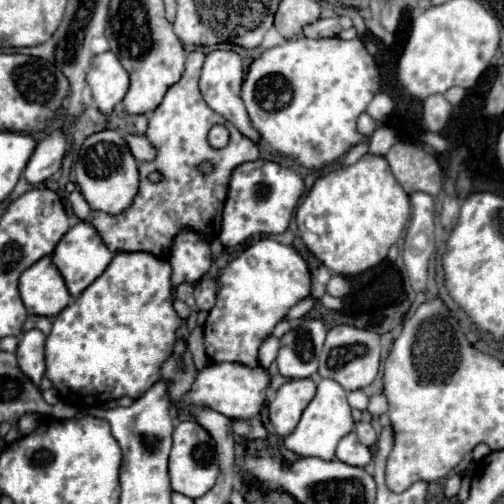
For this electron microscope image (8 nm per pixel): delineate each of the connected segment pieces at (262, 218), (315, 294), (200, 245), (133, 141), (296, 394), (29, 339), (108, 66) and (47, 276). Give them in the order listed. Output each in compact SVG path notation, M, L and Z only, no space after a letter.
M272 160L244 162L232 172L230 192L224 204L220 240L224 246L238 246L254 234L282 234L304 194L304 180L290 168L282 168Z
M320 266L312 272L312 298L320 300L326 294L326 284L330 282L332 272L326 266Z
M180 232L174 238L170 250L170 266L172 266L172 284L196 284L212 264L210 244L196 232Z
M128 134L128 136L126 136L126 144L128 144L132 156L134 156L138 162L146 162L146 160L152 160L152 158L156 156L156 150L152 148L152 144L148 142L146 136Z
M312 378L304 380L288 380L276 394L276 398L268 404L268 414L274 430L280 436L288 436L296 422L300 422L300 414L304 406L312 402L316 396L316 382Z
M28 330L22 334L16 350L20 370L34 382L34 386L40 386L40 380L46 370L44 342L46 342L46 336L40 330Z
M104 52L94 56L90 70L86 74L86 82L92 90L92 98L96 108L102 114L112 114L114 106L122 102L128 92L128 72L120 66L120 60L112 52Z
M44 256L30 266L20 276L18 288L28 314L52 318L72 302L72 296L50 256Z

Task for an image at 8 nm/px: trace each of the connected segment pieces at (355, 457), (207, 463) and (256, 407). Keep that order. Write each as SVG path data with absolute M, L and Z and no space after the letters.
M350 432L348 436L344 436L340 440L340 444L336 448L336 458L344 464L364 468L372 462L372 452L368 446L360 444L360 440L356 438L356 432Z
M184 420L174 428L174 446L170 452L170 480L172 490L188 498L200 498L216 484L220 474L220 458L212 436L194 420Z
M210 362L206 368L198 372L198 378L192 390L186 394L184 402L208 406L232 420L252 420L260 416L266 394L270 388L270 372L262 366L244 366L240 362Z

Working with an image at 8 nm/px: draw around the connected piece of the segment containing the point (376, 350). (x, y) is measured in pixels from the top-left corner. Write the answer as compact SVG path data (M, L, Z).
M334 326L328 336L324 350L320 354L320 368L318 374L322 378L336 380L344 390L360 390L374 382L380 366L380 336L372 330L360 330L354 326Z

